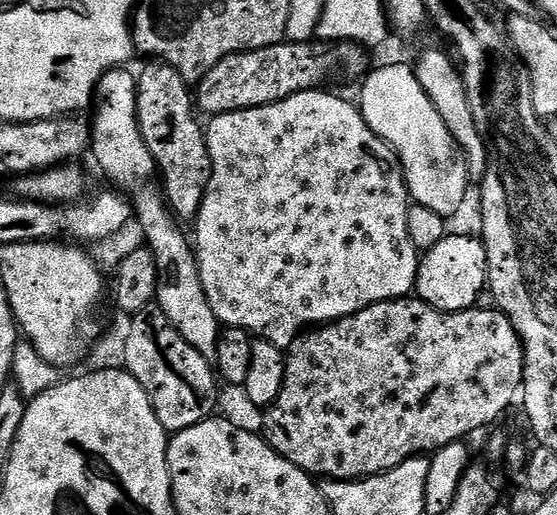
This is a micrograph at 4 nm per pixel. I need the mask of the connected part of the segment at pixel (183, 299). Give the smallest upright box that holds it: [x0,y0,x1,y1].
[91,68,223,360]

